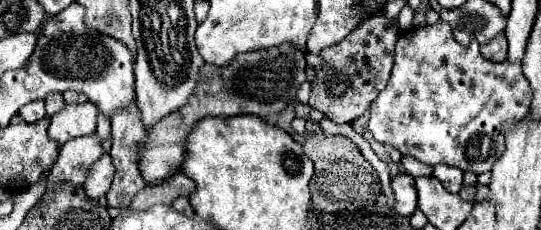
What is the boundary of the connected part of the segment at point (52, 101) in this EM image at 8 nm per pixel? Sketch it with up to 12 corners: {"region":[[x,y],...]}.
{"region":[[51,93],[45,99],[49,117],[65,105],[61,93]]}

